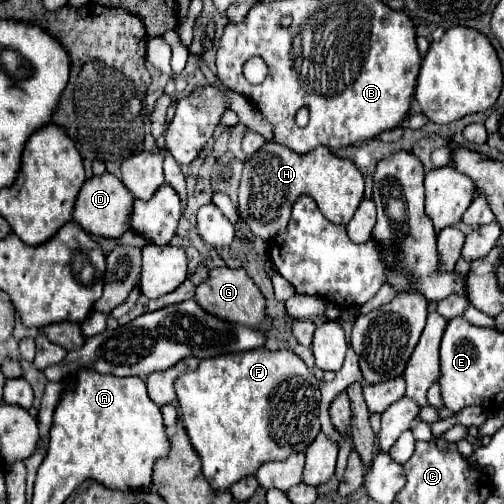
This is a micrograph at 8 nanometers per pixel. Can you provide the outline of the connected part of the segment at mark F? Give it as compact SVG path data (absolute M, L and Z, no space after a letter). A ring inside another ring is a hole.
M256 348L240 354L206 358L194 372L186 372L176 380L176 394L180 406L178 414L182 416L194 450L202 458L204 478L216 490L232 488L232 484L254 474L266 462L306 452L320 434L320 382L292 350L270 352L266 348Z

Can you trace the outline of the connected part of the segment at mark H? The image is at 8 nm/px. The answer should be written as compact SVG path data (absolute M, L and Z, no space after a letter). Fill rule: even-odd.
M266 142L244 162L238 188L238 212L254 236L272 240L284 234L292 204L302 194L312 196L320 212L330 222L346 226L352 220L358 204L362 202L364 178L348 158L334 156L326 146L318 146L312 152L298 154L290 148L284 148L284 144Z

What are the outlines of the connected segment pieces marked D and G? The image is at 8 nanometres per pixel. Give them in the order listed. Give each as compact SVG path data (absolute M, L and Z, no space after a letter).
M108 172L102 176L92 176L82 184L82 188L76 196L72 220L78 222L90 234L106 236L106 238L120 238L130 228L128 218L132 212L132 202L134 202L132 192L116 176L112 176Z
M228 266L214 268L210 272L210 278L200 286L196 286L196 302L212 316L248 328L260 328L262 322L266 320L266 298L262 296L260 288L254 284L254 280L246 274L244 268L236 268L236 270Z

